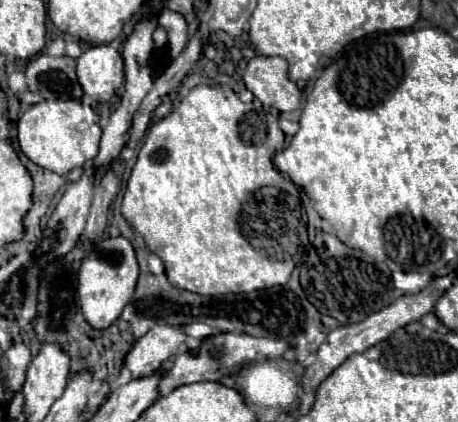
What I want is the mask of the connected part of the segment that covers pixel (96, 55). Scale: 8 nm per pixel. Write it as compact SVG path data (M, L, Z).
M110 44L90 46L76 60L78 82L86 96L96 102L108 102L122 86L122 56Z

